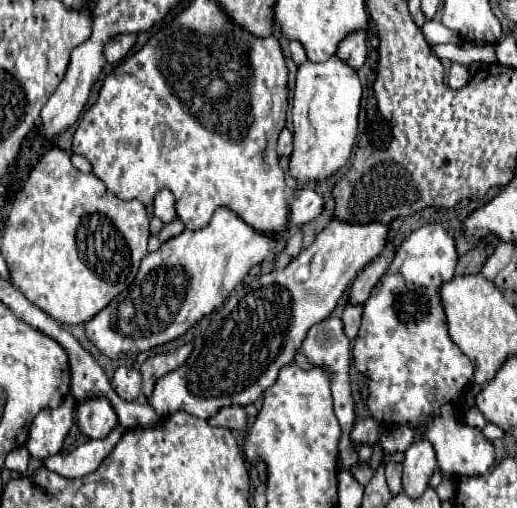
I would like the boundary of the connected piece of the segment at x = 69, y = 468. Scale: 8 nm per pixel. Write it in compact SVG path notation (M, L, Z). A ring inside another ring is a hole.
M116 427L110 431L110 435L106 439L94 439L88 441L80 447L76 447L72 453L68 455L52 455L46 457L42 463L48 471L54 471L62 477L74 479L74 477L84 477L92 471L96 471L96 467L102 463L102 459L114 449L114 445L120 441L120 437L124 435L124 427Z

